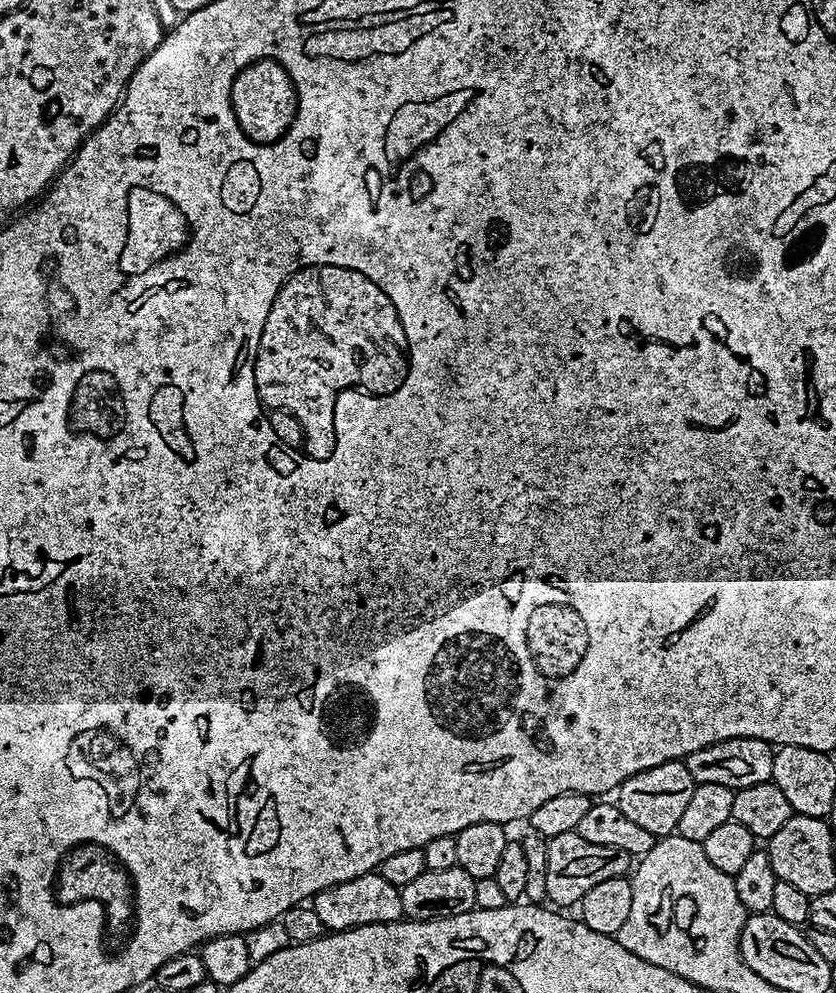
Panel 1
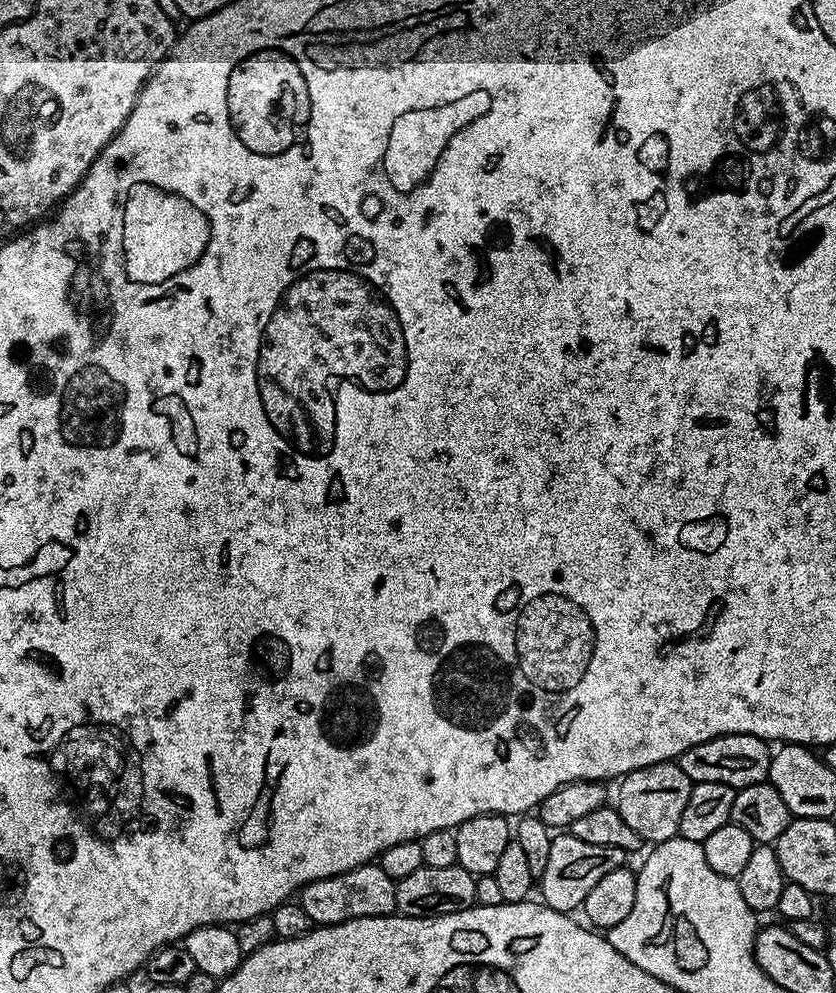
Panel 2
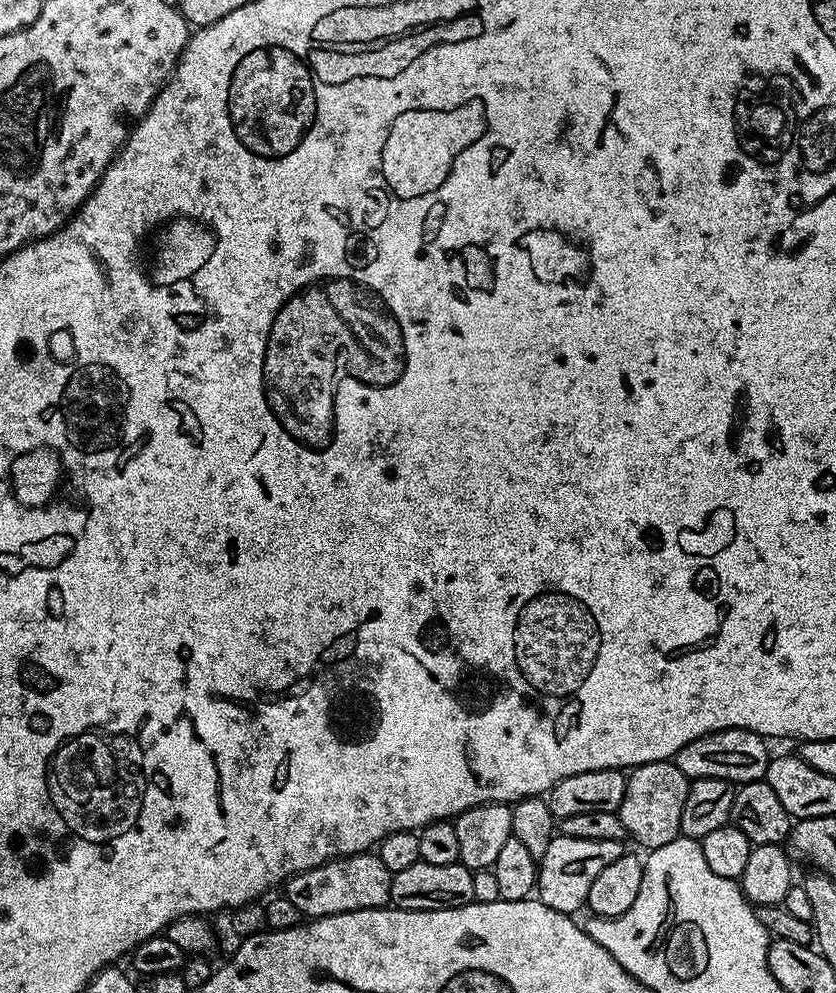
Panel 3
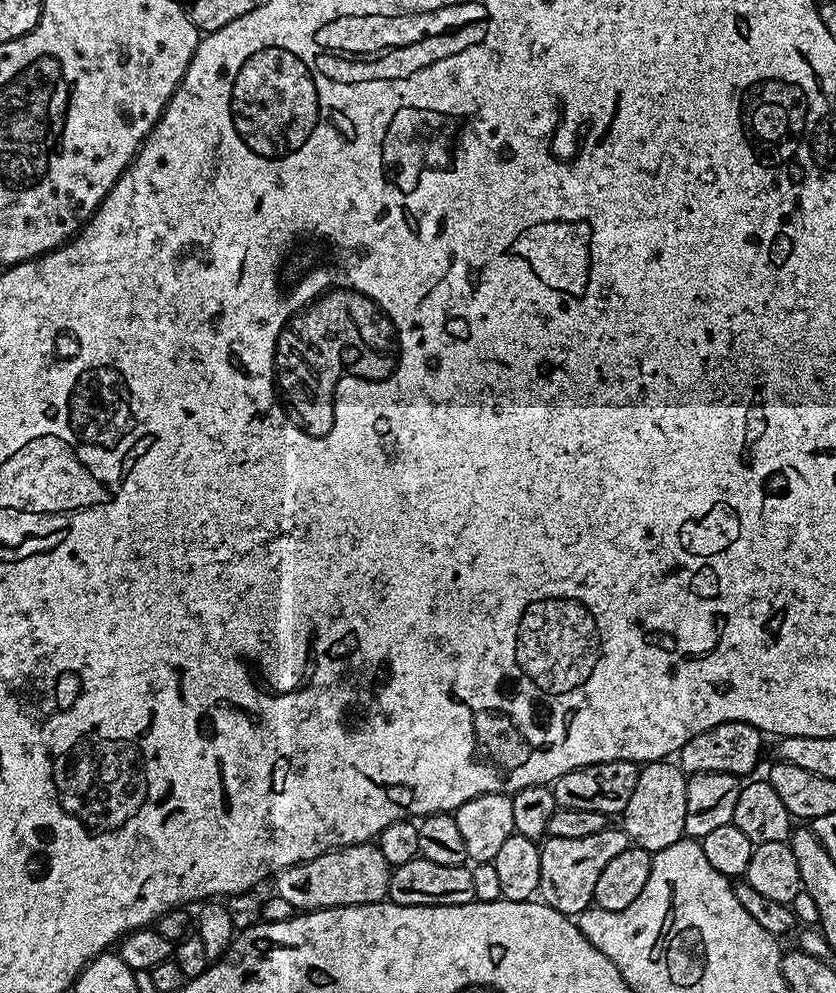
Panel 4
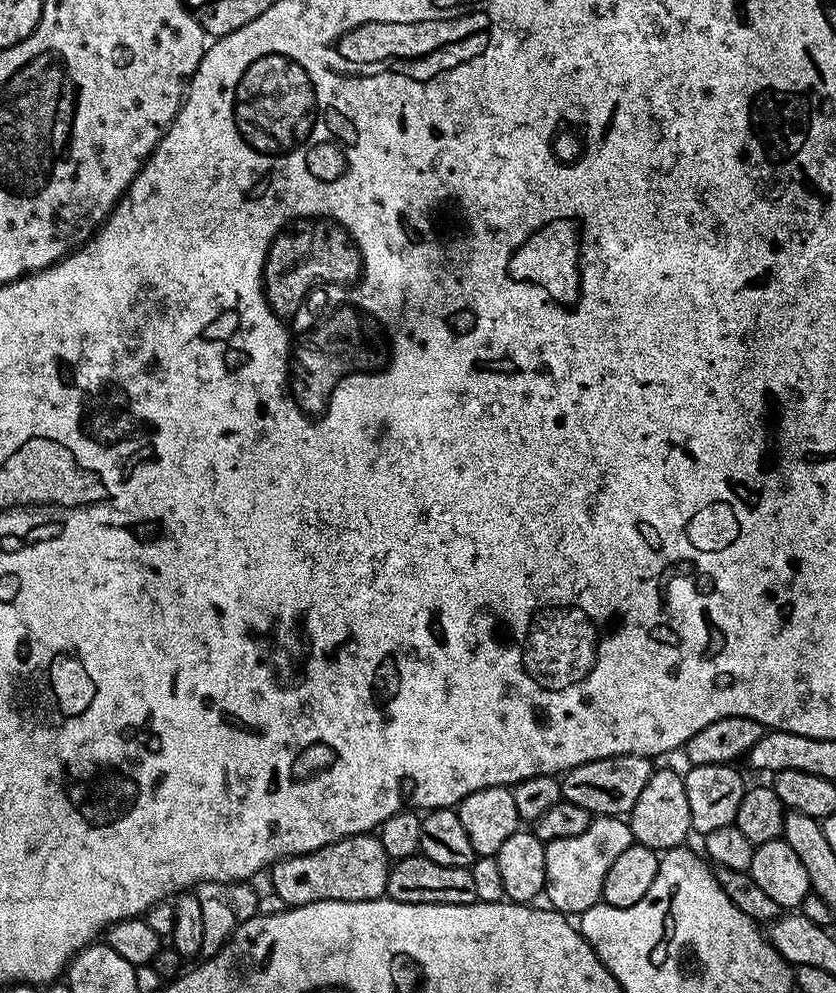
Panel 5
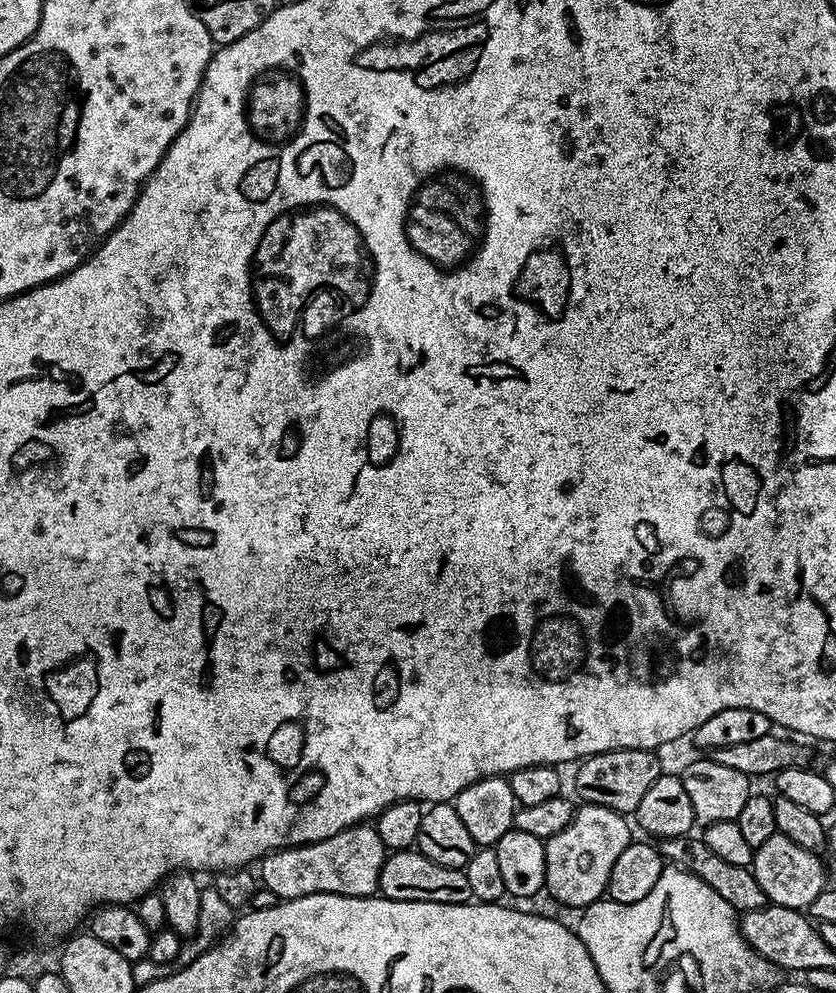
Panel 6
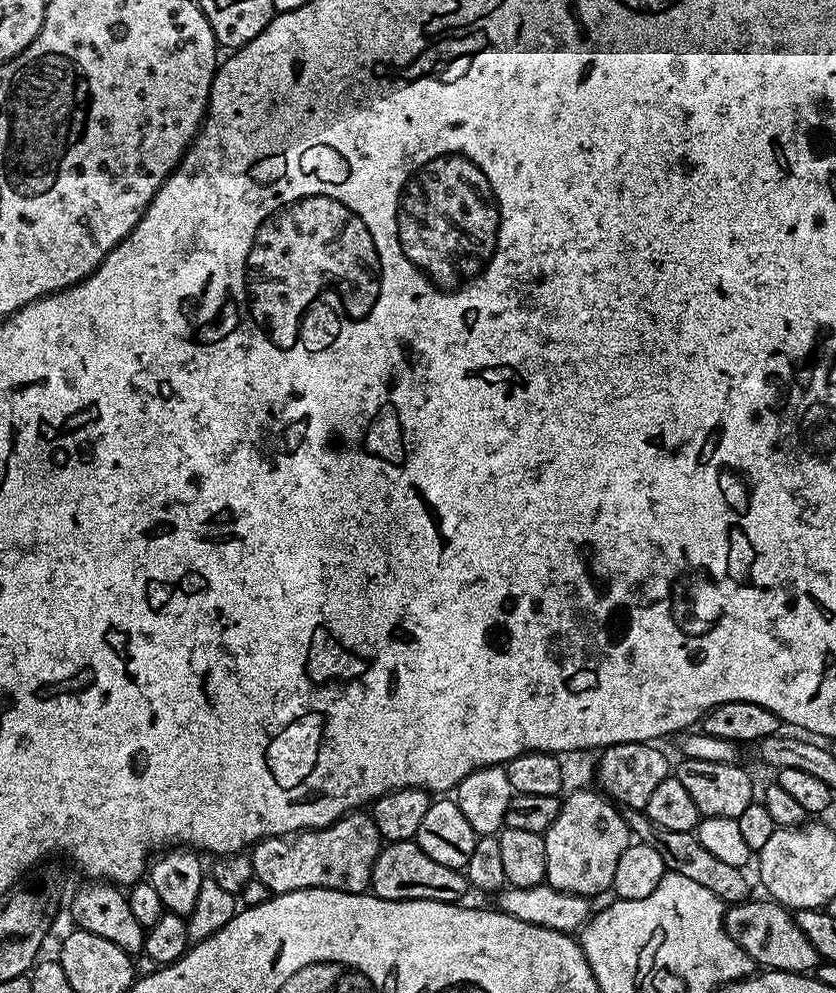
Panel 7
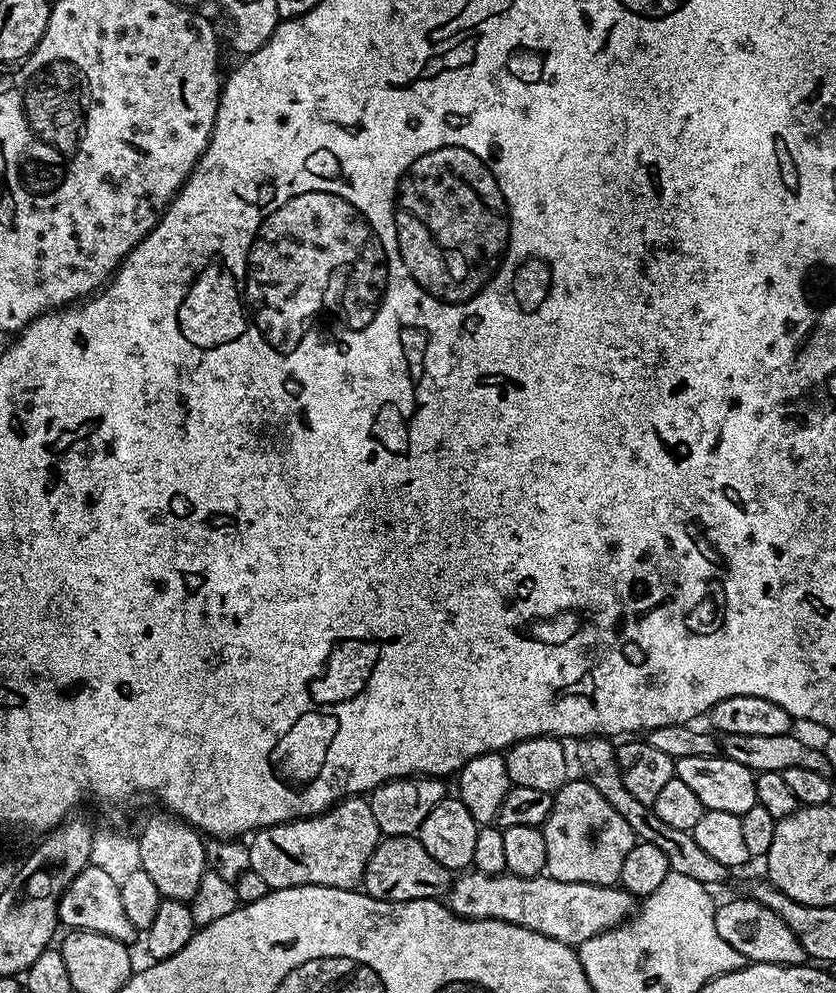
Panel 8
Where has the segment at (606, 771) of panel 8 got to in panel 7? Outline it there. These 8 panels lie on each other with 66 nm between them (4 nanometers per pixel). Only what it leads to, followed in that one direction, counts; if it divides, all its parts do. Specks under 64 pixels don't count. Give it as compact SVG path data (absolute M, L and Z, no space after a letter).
M624 808L622 815L628 824L629 833L639 843L652 847L662 858L667 871L683 874L693 882L706 886L706 890L710 890L710 894L723 900L725 905L741 904L742 901L749 899L748 880L744 877L745 873L742 869L738 866L730 866L727 862L720 861L715 854L710 854L710 850L706 850L706 846L698 842L695 831L666 830L653 820L649 820L648 815L638 808Z

